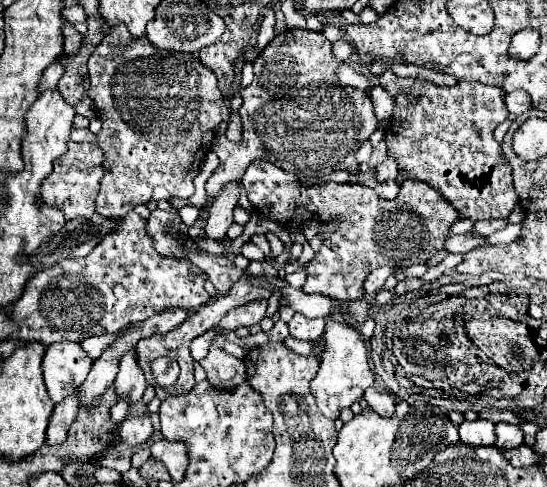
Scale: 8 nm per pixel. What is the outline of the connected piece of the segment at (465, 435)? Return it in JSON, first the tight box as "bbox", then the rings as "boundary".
{"bbox":[459,419,495,447],"boundary":[[[487,419],[463,421],[459,425],[459,441],[471,447],[489,447],[495,445],[495,423]]]}

